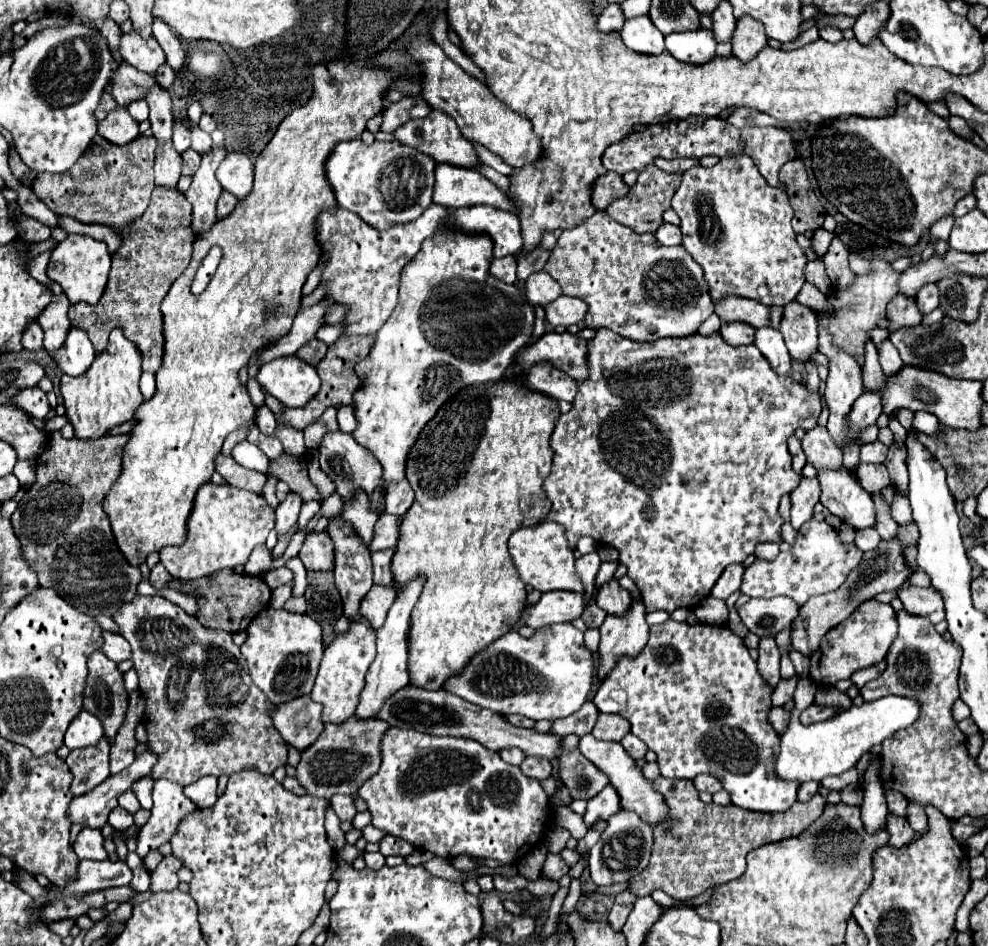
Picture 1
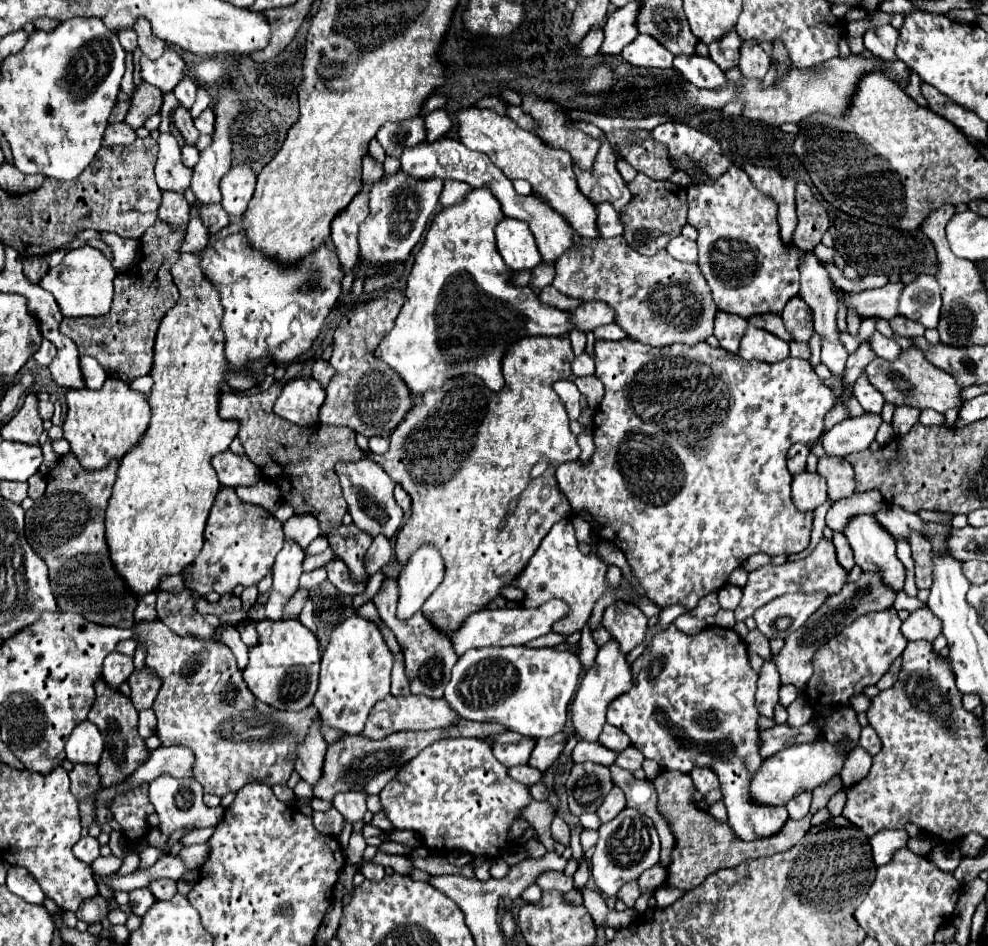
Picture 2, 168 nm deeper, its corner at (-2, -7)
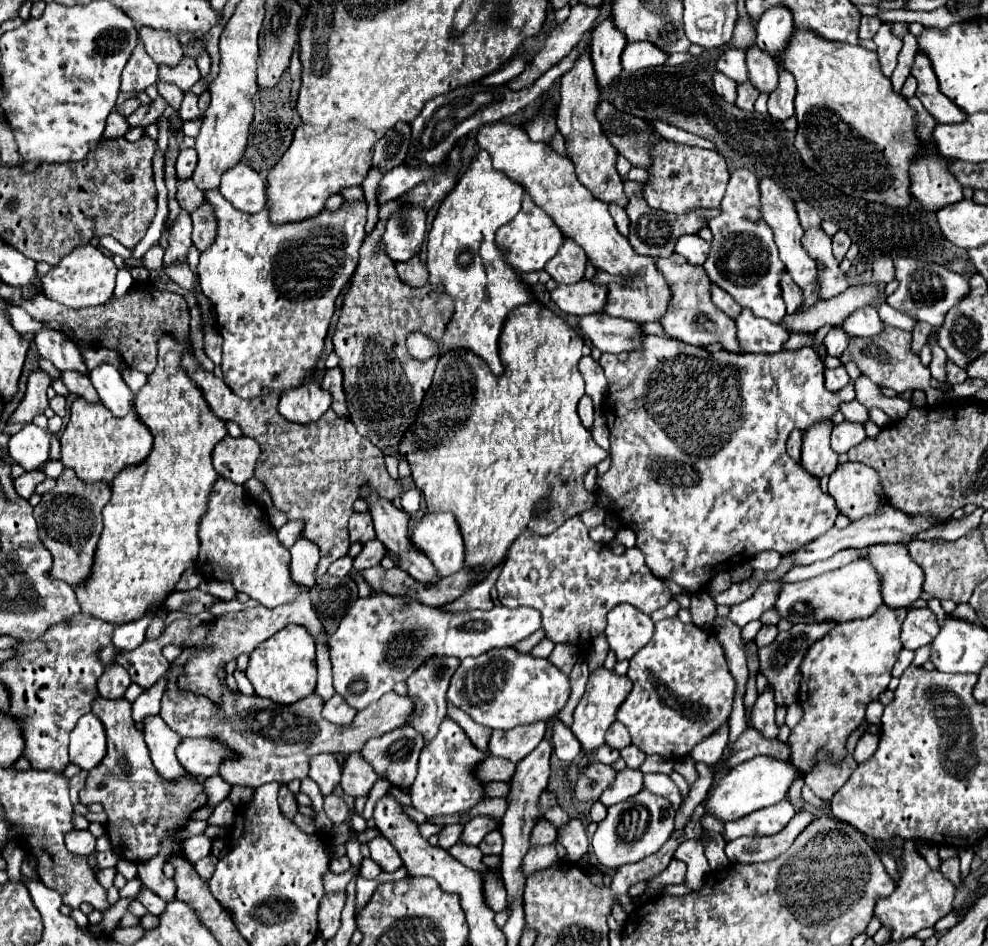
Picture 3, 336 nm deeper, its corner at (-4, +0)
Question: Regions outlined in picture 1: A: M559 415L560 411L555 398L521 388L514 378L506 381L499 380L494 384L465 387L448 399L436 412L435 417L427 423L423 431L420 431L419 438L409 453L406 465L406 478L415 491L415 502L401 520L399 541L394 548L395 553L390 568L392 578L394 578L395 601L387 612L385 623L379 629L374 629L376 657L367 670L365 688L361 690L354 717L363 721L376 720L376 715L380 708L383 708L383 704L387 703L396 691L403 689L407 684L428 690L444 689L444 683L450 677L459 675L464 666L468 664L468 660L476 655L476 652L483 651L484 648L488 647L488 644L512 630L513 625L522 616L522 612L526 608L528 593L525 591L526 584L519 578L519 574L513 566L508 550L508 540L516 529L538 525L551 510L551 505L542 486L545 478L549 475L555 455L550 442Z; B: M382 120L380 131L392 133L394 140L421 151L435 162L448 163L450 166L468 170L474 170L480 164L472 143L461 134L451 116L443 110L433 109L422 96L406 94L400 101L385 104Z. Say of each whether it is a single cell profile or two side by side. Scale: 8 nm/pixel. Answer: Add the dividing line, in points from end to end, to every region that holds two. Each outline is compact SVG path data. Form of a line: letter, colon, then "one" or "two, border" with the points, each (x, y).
A: two, border (395, 591), (419, 575), (423, 579), (421, 590), (409, 616), (406, 659), (409, 683)
B: two, border (431, 107), (426, 115), (407, 119), (392, 133)

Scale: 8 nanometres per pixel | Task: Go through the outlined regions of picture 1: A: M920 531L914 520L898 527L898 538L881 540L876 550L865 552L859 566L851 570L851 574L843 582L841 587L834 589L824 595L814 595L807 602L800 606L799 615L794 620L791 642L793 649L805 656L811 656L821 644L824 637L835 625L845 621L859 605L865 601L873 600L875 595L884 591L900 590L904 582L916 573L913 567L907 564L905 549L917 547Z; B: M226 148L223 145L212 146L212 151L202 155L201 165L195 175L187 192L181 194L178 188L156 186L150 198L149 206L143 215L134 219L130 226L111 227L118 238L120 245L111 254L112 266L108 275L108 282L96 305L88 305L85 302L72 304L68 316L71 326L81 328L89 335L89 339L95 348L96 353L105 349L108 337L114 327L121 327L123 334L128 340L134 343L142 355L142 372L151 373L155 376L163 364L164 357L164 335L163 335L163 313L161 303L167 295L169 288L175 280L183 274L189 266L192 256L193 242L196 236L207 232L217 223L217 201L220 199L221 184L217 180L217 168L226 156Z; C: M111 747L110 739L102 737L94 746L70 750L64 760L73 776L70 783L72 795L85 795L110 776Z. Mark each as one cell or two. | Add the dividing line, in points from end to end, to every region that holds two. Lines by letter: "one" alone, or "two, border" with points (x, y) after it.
A: one
B: two, border (184, 194), (183, 196), (191, 206), (189, 228), (195, 236)
C: one

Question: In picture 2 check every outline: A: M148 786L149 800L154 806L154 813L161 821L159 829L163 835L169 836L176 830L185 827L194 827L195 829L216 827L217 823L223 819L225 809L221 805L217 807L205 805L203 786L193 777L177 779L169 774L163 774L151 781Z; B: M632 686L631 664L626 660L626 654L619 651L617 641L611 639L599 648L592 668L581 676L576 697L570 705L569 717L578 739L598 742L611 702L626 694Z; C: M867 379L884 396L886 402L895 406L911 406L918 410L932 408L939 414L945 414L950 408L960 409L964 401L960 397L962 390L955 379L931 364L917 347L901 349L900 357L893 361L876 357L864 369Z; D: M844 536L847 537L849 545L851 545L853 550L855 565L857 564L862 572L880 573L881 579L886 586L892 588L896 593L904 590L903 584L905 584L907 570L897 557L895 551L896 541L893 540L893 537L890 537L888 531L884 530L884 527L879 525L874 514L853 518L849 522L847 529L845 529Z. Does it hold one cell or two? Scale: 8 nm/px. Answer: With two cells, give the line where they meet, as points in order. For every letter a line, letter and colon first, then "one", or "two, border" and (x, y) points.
A: one
B: one
C: one
D: one

